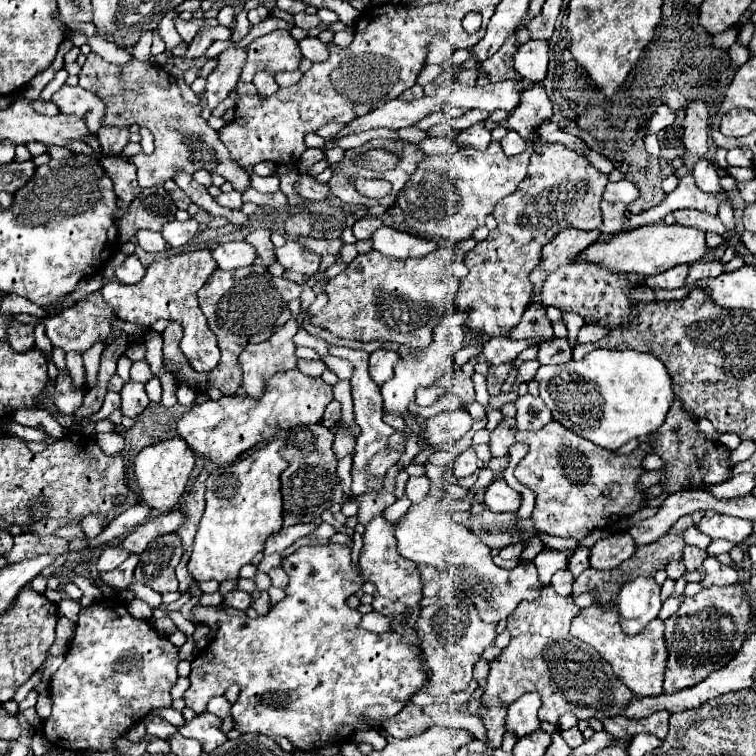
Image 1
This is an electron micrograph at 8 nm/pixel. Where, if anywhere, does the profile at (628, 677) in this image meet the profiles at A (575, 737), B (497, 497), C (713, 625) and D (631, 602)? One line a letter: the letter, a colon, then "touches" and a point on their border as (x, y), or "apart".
A: apart
B: apart
C: touches (666, 657)
D: touches (622, 627)

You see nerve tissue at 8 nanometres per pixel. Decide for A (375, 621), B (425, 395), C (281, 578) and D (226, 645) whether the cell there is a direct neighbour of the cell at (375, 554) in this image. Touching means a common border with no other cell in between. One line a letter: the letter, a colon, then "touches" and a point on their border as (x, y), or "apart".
A: touches (386, 616)
B: apart
C: apart
D: touches (405, 640)

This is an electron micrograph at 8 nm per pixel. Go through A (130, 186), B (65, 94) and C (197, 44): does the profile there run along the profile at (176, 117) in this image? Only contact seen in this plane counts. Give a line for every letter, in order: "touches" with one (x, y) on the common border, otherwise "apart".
A: touches (135, 171)
B: touches (99, 99)
C: apart

